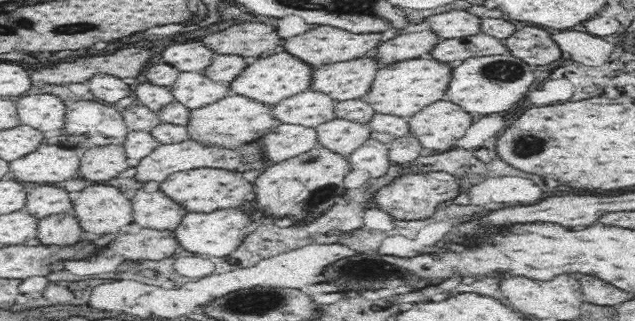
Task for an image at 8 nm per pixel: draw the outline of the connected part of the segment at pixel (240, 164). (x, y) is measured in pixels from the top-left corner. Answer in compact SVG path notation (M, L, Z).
M189 137L177 143L161 144L155 151L152 151L147 157L136 162L137 180L148 181L165 181L173 173L187 171L199 168L215 168L245 173L253 169L265 169L271 165L272 161L266 154L266 149L262 145L262 138L255 141L247 141L237 147L225 147L218 143L206 143L200 139Z

